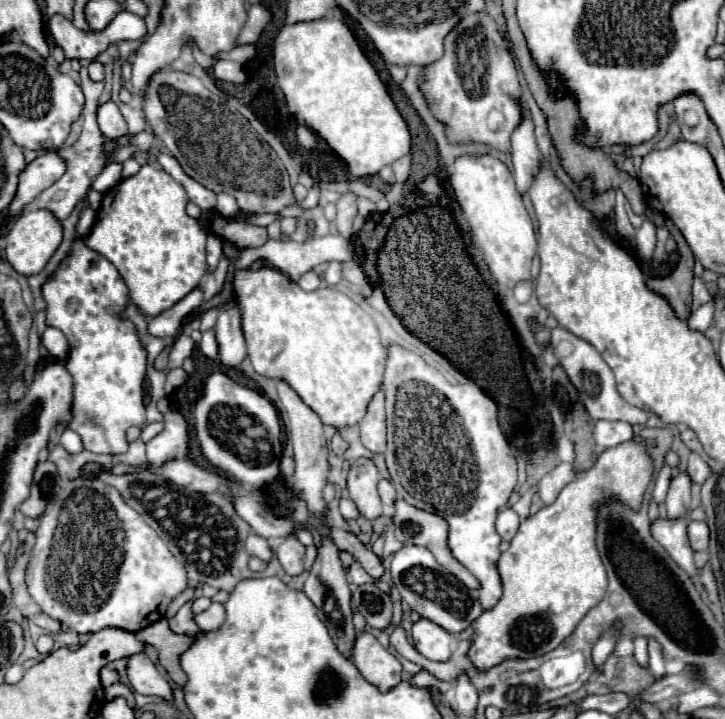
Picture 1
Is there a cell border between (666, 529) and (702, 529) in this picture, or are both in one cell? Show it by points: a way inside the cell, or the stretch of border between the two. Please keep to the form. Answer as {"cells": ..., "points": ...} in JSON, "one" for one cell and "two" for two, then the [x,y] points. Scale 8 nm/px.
{"cells":"two","points":[[688,520],[687,535],[691,549],[693,549],[694,552]]}

